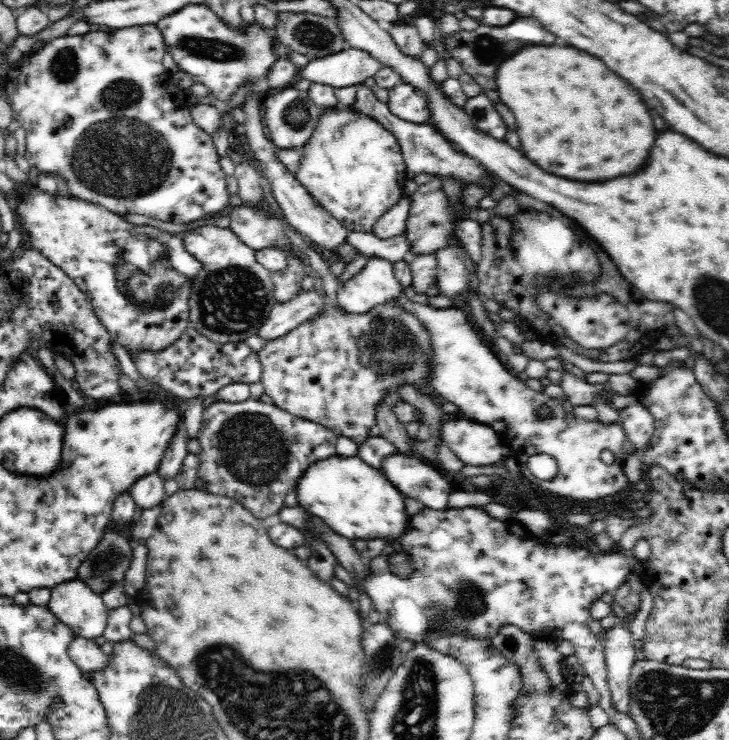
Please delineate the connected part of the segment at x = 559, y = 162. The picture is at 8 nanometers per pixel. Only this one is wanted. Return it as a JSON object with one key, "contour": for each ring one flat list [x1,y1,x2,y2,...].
{"contour":[[528,44,496,68,496,92,514,114,520,152,546,172,570,180,608,180,620,172,634,172,644,164,656,128,640,94,608,66,578,48,558,44]]}

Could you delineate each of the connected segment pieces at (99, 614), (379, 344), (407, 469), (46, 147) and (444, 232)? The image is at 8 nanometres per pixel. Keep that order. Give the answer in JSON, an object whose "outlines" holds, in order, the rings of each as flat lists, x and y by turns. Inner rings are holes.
{"outlines":[[[84,582,58,584,52,588,52,598,46,606,80,638,94,640,106,630,110,608,104,604,102,594]],[[396,304,376,306,376,312,366,316,352,316,346,314,342,308,334,310,332,306,326,308,328,312,320,316,316,322,306,322,296,330,272,340,264,350,258,352,262,364,262,386,264,396,272,396,274,404,298,418,312,420,330,428,338,438,346,436,352,438,360,448,370,438,370,426,376,424,376,408,378,402,384,402,386,388,396,388,404,382,418,384,428,392,428,374,430,374,430,342,424,328,412,318,404,314,404,310]],[[394,454,384,460,380,470,404,496,416,498,432,510,446,510,446,498,456,490,440,476,436,466,418,456]],[[154,24,144,26,130,26,130,28,118,28,114,32,88,32,84,36,62,36,50,40,50,44,42,52,32,52,18,60,4,76,4,94,8,96,12,108,14,108,14,120,20,122,22,128,26,128,26,160,30,166,36,166,40,172,56,172,64,178,64,182,70,186,72,196,88,200,90,204,100,204,108,208,110,212,126,218,130,214,140,214,148,218,158,218,166,222,186,224,194,220,202,220,204,216,218,216,220,210,224,210,230,204,230,196,226,192,226,174,220,170,220,158,216,154,216,148,212,144,212,136,198,128,192,120,192,104,174,90,172,86,172,72,164,70,162,56,166,54,166,46,162,40,160,30]],[[434,176,432,182,420,186,416,194,410,198,410,210,406,220,406,240,408,240,408,252,420,256,420,254,438,254,442,248,452,246,452,230,456,228,456,220,452,216,452,210,448,206,448,198,444,192,444,182]]]}

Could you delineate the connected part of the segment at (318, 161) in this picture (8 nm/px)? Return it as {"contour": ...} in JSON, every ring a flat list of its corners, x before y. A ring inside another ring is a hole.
{"contour":[[342,106,324,110,320,126,314,130,312,138,304,144,302,152,304,156,296,172,296,180,306,188,306,192,314,198,318,206,322,206,350,232,374,234,376,222,386,212,390,212,390,208,400,204,400,200,406,196,404,186,410,178,406,174,406,164,402,158,402,150,396,142,396,136,366,116,356,116,354,112,342,110]]}

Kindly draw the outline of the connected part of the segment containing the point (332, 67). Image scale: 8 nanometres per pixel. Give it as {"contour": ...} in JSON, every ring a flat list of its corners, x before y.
{"contour":[[348,46,346,50,312,60,312,64,300,68,298,74,300,78,312,80,312,84,344,88,374,78,382,68,386,68,386,64,370,56,366,50]]}

